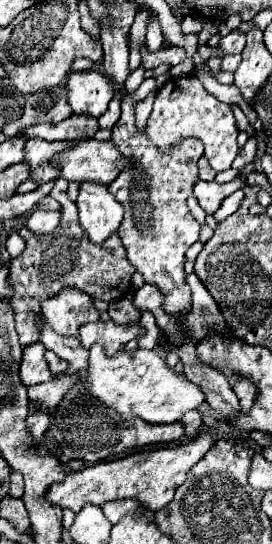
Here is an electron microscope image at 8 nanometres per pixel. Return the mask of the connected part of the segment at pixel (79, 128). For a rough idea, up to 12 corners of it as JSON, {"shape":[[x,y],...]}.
{"shape":[[72,115],[56,125],[28,127],[24,135],[52,141],[86,141],[96,119]]}

